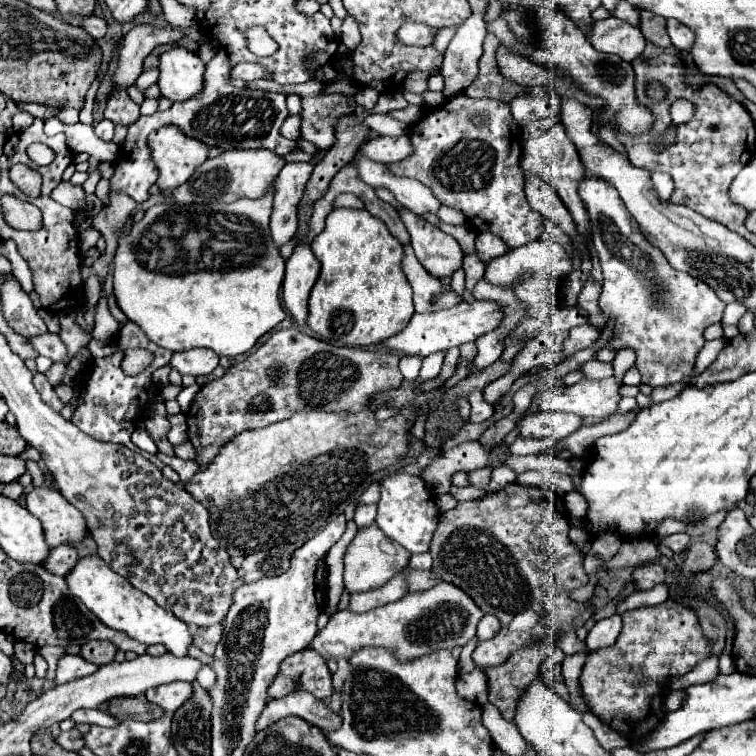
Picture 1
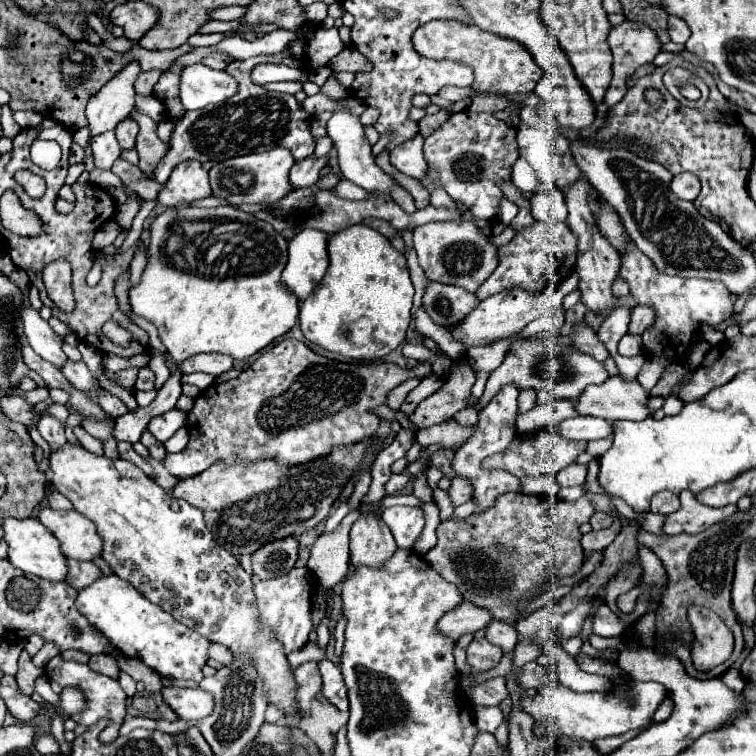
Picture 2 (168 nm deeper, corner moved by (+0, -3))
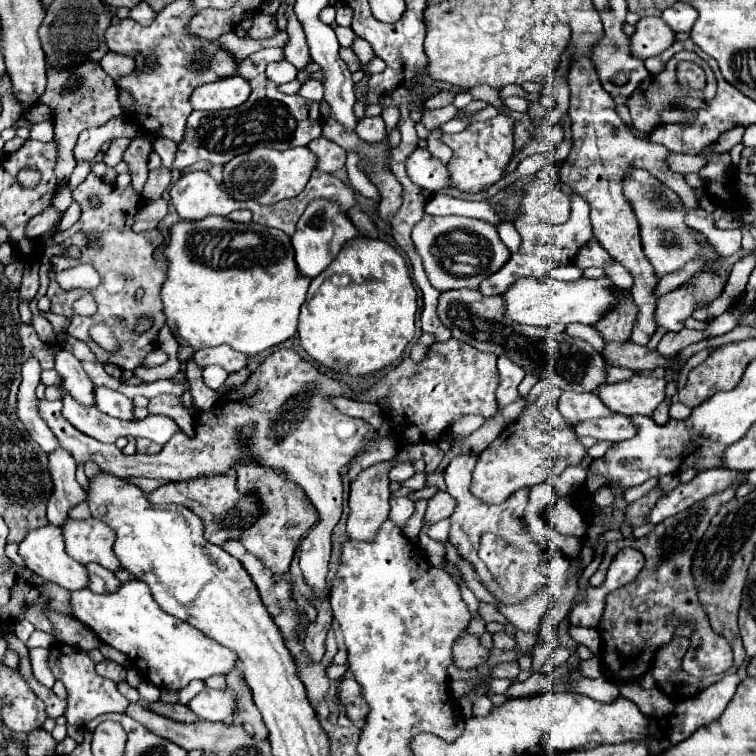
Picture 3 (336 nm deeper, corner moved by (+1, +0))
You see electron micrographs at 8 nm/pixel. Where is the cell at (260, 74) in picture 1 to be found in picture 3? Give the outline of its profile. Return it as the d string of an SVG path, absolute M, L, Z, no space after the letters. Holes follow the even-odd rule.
M279 61L279 63L269 63L267 65L267 75L277 85L283 85L283 83L293 81L297 77L297 73L299 73L299 69L293 67L289 61Z

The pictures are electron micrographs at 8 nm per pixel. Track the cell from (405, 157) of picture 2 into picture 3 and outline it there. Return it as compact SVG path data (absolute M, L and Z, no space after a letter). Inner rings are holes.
M417 149L407 159L407 171L411 181L425 191L435 193L435 191L451 187L451 173L447 165L443 165L427 149Z

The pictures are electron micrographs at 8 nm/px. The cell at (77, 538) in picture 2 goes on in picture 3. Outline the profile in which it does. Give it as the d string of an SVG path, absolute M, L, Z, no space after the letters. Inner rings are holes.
M69 519L63 527L63 535L67 553L79 563L83 565L99 563L113 573L123 569L113 551L115 531L107 523L99 519L85 519L85 521Z

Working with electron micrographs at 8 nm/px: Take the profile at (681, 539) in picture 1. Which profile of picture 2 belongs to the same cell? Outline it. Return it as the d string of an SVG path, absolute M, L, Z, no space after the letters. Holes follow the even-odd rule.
M682 492L680 494L680 508L666 518L664 530L666 534L700 534L712 524L726 520L736 512L736 506L724 506L724 508L710 508L702 506L694 494Z

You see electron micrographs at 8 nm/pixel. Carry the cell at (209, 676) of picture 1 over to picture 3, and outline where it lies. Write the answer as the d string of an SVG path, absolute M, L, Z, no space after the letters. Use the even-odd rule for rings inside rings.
M143 581L123 583L121 591L113 595L97 595L89 589L71 593L69 607L75 619L91 627L103 643L125 653L143 677L159 689L179 691L195 679L203 681L211 675L227 675L237 663L237 655L225 645L165 613Z

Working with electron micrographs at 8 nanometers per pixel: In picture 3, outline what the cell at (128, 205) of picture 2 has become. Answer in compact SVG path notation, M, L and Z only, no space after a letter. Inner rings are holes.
M135 137L129 145L129 149L123 153L123 161L127 163L129 167L129 173L133 177L131 185L135 191L141 193L145 181L147 181L147 175L149 175L149 167L147 167L147 161L149 161L149 153L153 151L153 145L151 141L147 141L145 137Z

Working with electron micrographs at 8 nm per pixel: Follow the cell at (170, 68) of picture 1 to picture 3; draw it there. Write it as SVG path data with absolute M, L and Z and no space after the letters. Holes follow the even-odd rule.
M243 77L233 79L221 79L217 83L201 85L191 95L193 109L205 109L205 111L219 111L219 109L233 109L243 105L251 95L251 87Z

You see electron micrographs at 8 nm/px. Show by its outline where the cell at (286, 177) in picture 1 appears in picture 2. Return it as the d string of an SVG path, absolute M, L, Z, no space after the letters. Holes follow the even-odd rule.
M306 158L302 162L296 162L290 168L290 186L296 188L306 188L318 182L320 178L320 170L326 166L326 158Z

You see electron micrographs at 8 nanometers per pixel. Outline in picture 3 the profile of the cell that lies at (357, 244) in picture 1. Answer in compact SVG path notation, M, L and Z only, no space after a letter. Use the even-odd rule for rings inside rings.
M359 237L347 243L339 257L311 281L299 315L299 345L305 353L335 373L367 375L395 363L415 335L417 295L405 259L385 241Z

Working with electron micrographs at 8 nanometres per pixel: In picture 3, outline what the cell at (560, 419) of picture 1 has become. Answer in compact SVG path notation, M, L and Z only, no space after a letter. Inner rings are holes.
M611 415L611 417L603 417L603 419L587 419L577 423L575 433L579 437L595 437L597 441L625 441L635 437L637 427L635 423L625 417L625 415Z

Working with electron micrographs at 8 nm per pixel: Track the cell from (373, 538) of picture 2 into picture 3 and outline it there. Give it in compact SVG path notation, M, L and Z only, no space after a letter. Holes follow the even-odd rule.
M391 463L371 465L363 469L355 481L351 481L349 493L349 519L347 535L351 539L369 541L377 533L377 527L389 513L389 473Z

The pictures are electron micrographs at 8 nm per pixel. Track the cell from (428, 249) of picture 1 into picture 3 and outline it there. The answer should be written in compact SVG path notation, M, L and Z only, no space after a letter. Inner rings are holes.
M425 215L421 223L413 227L411 239L417 247L417 253L423 259L423 267L429 283L439 291L451 289L477 289L483 279L499 271L509 261L509 249L501 241L497 229L487 223L469 219L469 217L431 217Z

